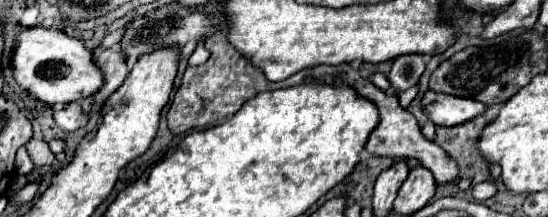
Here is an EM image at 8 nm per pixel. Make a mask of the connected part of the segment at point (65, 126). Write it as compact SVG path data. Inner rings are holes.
M69 103L69 105L65 105L63 109L55 111L53 117L55 117L55 123L57 123L63 131L67 131L67 133L69 133L69 131L77 131L77 129L81 129L81 127L87 125L87 115L85 115L83 109L79 107L79 103Z

